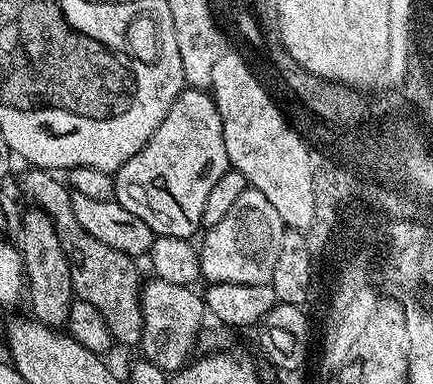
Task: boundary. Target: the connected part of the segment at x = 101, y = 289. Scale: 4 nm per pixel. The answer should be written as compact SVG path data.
M32 166L24 169L21 176L21 192L36 207L51 218L55 230L59 234L59 242L63 242L63 250L71 266L73 291L76 299L91 302L99 314L103 314L103 322L111 330L114 341L120 344L140 345L143 334L143 310L141 309L141 286L143 275L137 269L138 261L119 250L111 250L111 246L103 246L99 238L91 238L83 226L79 226L79 218L75 218L75 206L71 206L73 193L69 191L64 179L56 180L52 171Z

